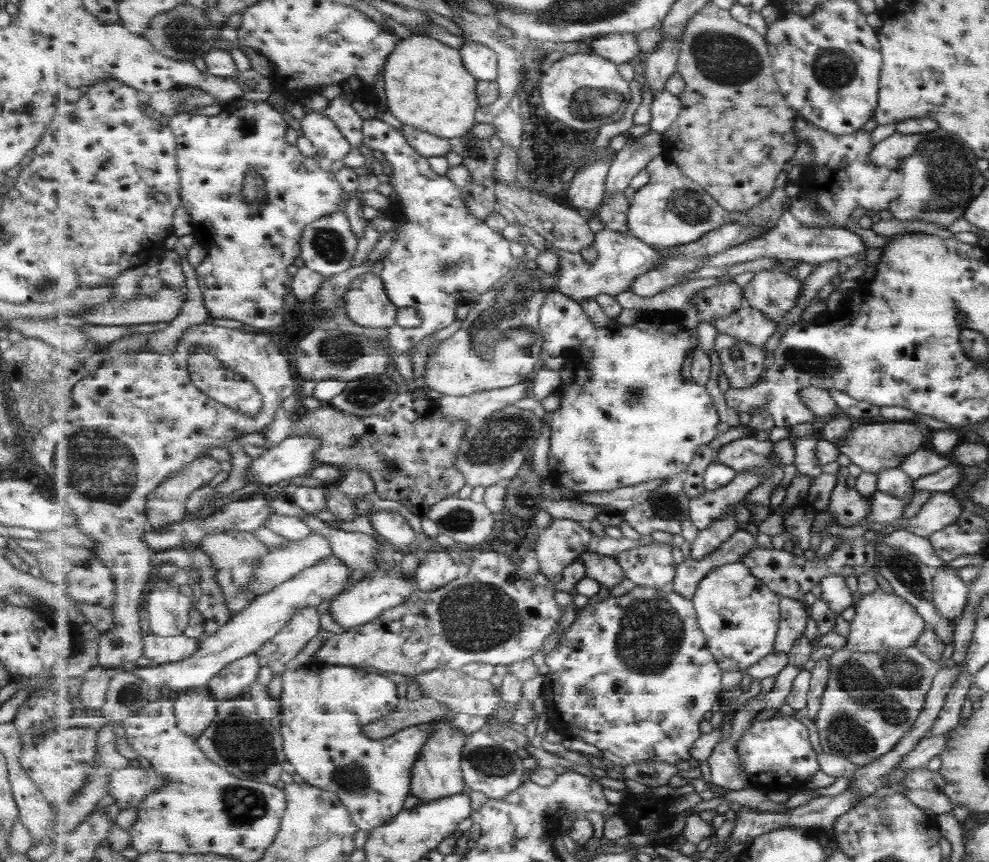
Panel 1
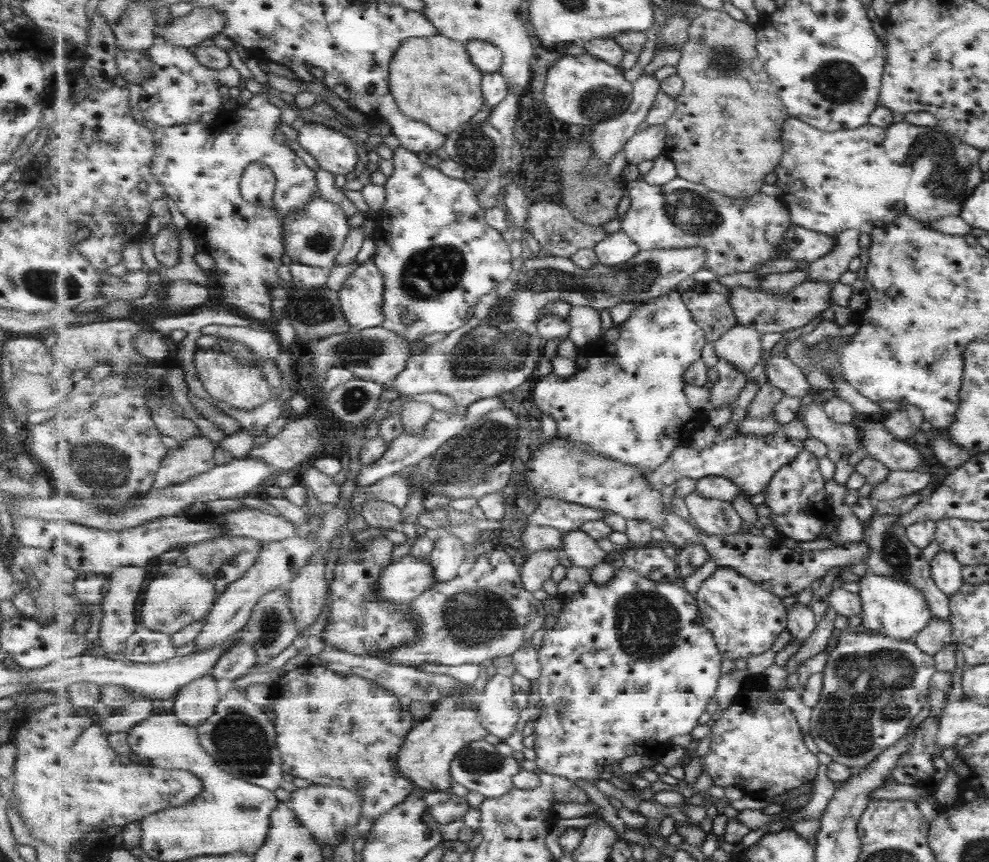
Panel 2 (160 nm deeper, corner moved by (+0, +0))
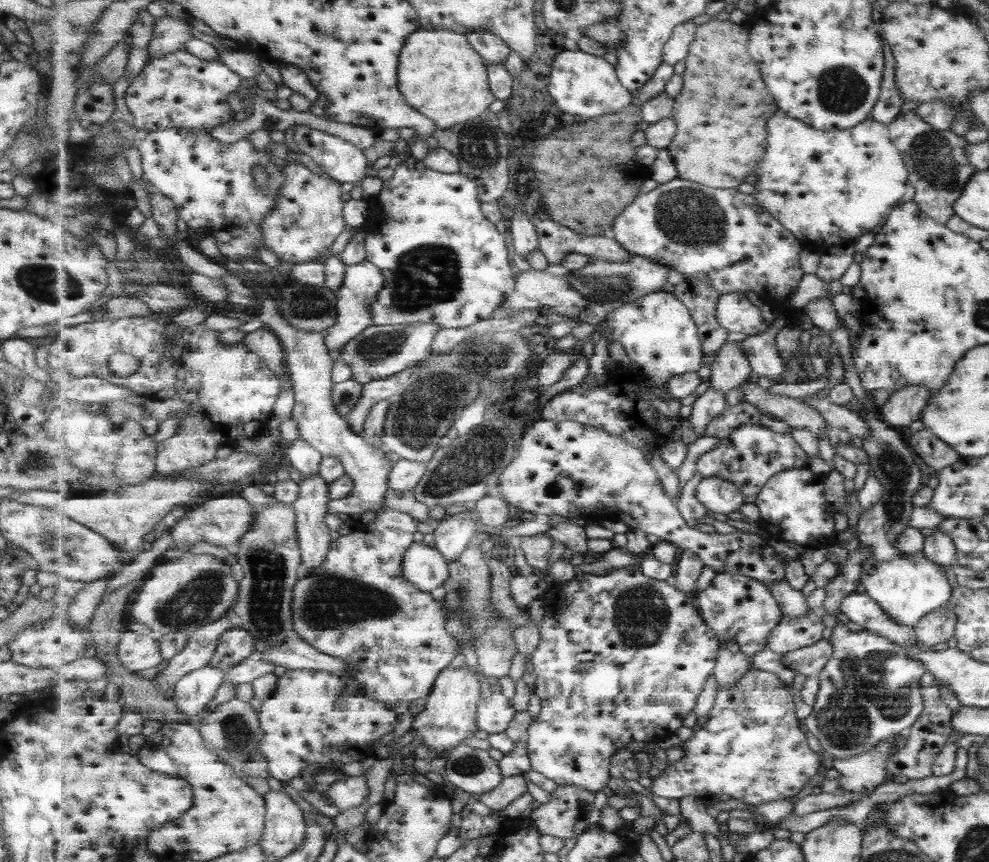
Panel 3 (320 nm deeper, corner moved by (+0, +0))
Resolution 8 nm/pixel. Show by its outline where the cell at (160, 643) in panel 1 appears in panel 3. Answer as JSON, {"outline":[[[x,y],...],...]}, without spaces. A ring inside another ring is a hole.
{"outline":[[[127,631],[122,636],[118,657],[123,662],[123,666],[132,673],[155,668],[164,659],[159,647],[159,640],[132,631]]]}

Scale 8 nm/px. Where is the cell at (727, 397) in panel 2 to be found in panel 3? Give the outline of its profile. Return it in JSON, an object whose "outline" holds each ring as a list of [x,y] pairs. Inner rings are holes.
{"outline":[[[709,387],[693,403],[692,412],[687,419],[697,436],[705,434],[710,422],[729,406],[724,393],[726,392],[719,392],[716,388]]]}

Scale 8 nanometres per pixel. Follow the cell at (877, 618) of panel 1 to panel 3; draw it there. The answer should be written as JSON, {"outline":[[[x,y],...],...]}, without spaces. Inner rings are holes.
{"outline":[[[920,553],[889,562],[877,562],[873,558],[863,559],[858,583],[863,585],[865,595],[887,614],[887,618],[891,618],[899,626],[914,628],[924,614],[944,607],[949,601],[952,577]]]}

